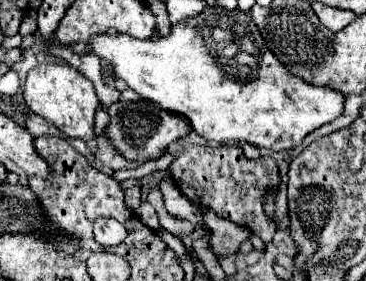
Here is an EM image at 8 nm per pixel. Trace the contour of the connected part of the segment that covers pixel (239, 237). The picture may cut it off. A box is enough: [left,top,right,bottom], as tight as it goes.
[202,209,252,255]

